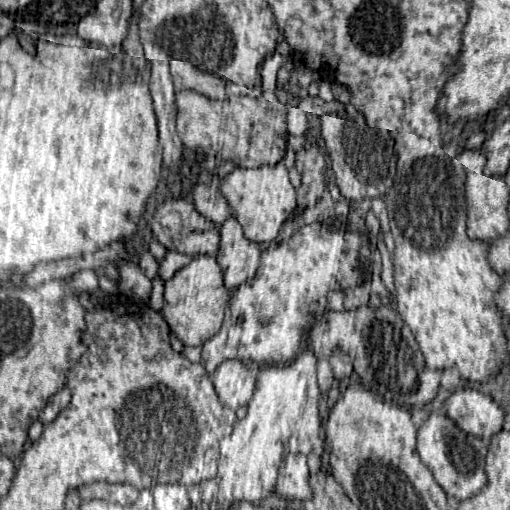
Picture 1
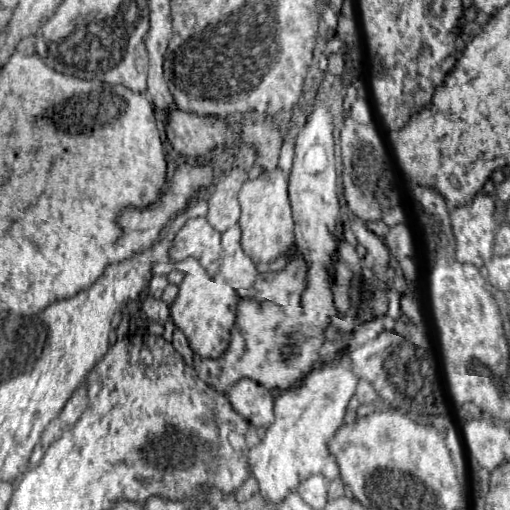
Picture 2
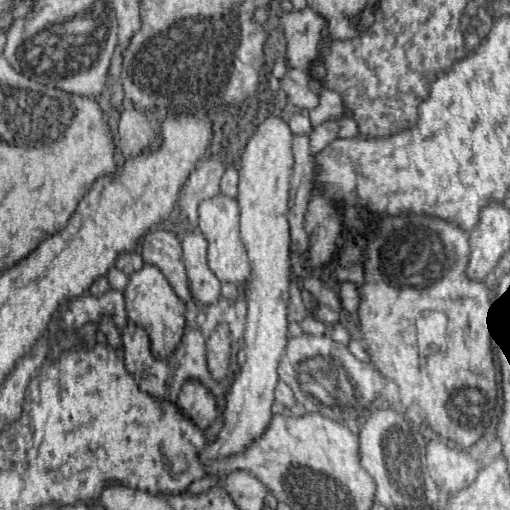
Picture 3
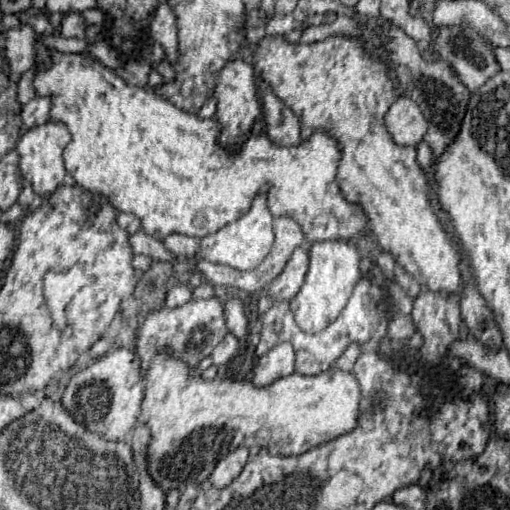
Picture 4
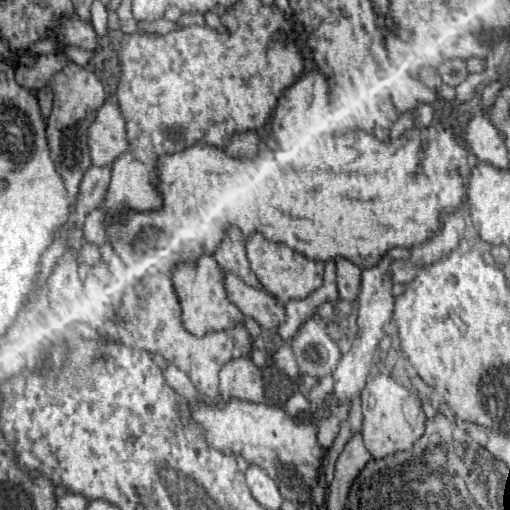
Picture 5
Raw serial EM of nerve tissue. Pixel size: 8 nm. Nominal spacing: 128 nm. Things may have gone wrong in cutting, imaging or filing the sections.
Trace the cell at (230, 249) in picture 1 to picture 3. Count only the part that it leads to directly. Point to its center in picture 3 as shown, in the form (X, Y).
(206, 289)

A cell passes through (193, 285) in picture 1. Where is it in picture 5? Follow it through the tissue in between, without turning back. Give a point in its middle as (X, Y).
(205, 303)

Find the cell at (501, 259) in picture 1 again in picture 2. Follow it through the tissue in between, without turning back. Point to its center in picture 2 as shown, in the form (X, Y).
(502, 271)

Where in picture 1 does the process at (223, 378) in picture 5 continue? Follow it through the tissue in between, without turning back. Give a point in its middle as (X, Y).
(235, 386)

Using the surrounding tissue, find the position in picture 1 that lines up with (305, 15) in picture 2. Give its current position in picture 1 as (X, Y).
(262, 6)

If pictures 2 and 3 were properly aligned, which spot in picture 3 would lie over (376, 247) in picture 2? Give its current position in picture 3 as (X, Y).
(317, 271)

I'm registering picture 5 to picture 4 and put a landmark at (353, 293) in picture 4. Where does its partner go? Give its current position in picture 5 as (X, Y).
(163, 304)

